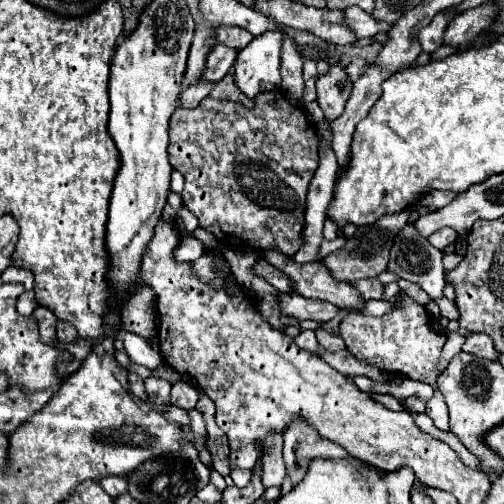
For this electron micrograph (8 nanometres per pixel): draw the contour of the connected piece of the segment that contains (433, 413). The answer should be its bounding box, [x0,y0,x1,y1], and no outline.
[426,391,450,431]

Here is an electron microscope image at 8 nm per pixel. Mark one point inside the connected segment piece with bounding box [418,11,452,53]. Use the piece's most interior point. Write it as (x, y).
(430, 37)

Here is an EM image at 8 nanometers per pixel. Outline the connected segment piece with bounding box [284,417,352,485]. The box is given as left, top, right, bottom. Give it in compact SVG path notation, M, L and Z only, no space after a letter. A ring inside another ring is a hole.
M294 419L286 431L284 431L284 461L286 461L286 473L292 479L294 485L298 485L306 471L310 461L314 459L352 459L344 447L338 443L332 443L330 439L320 437L320 433L304 419Z

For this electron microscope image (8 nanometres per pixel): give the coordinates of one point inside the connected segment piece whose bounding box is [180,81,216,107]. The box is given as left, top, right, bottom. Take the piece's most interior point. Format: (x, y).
(189, 98)

